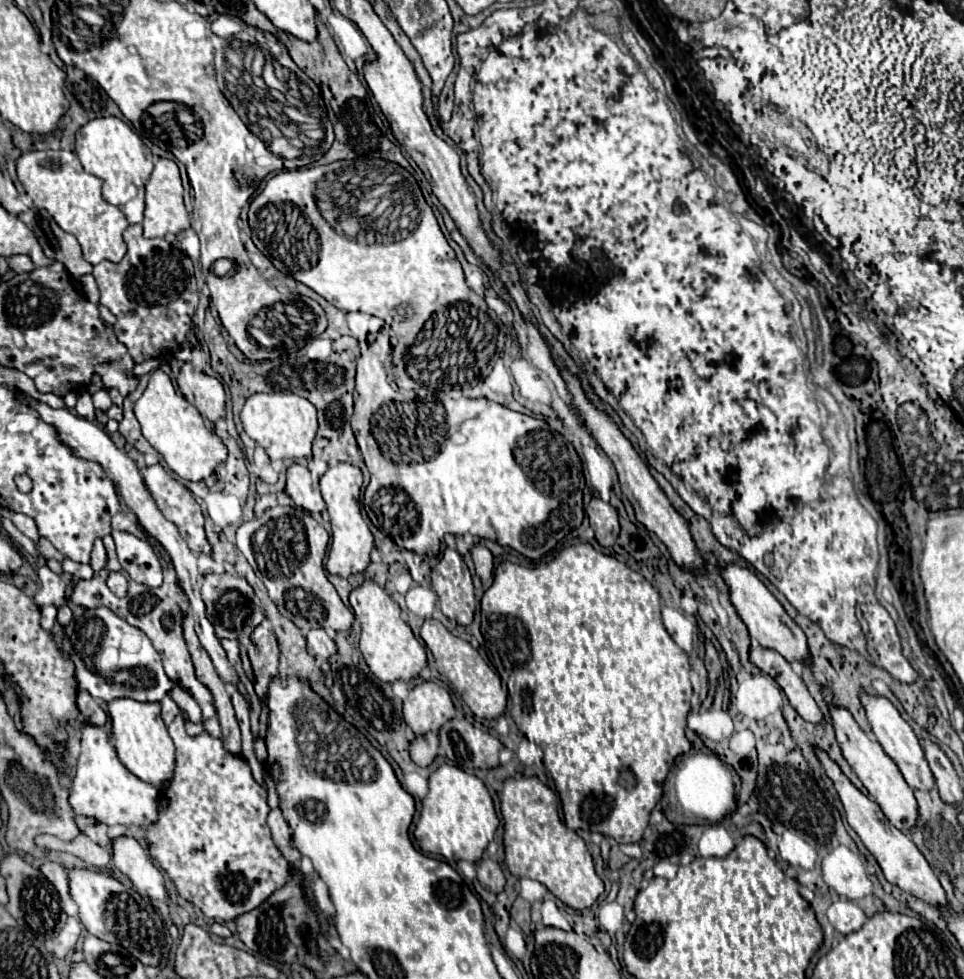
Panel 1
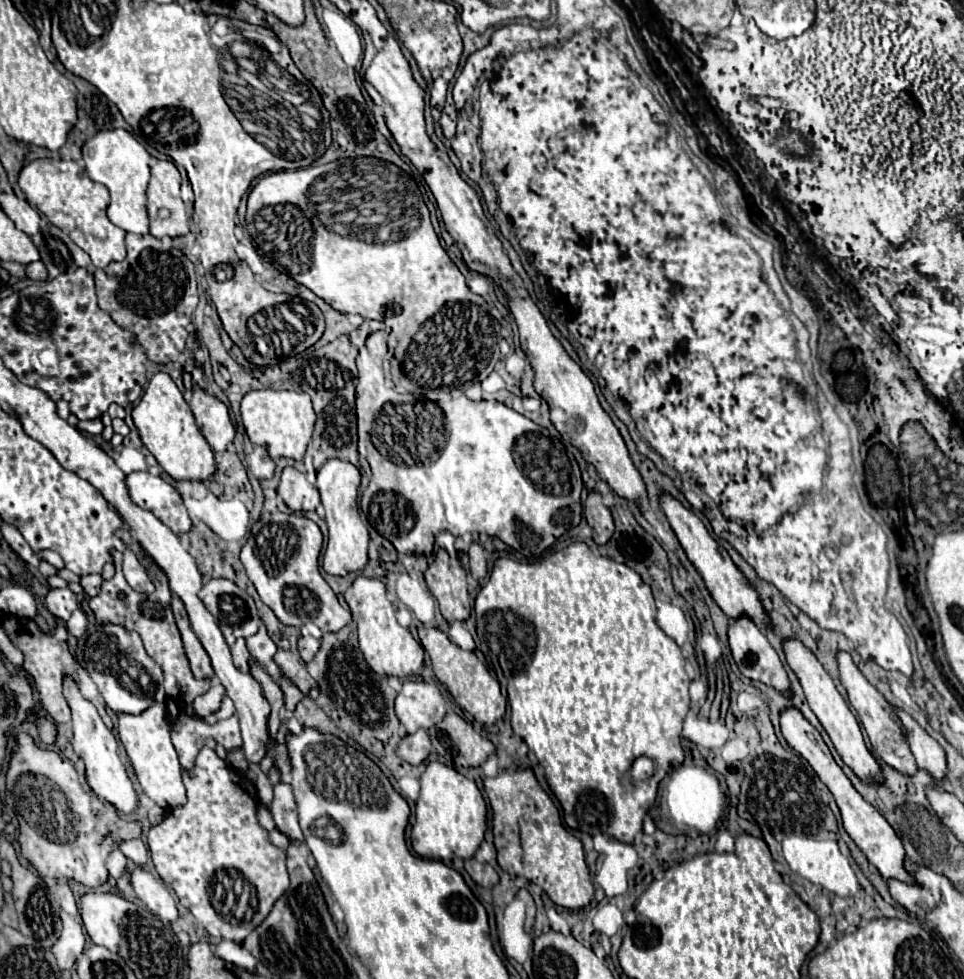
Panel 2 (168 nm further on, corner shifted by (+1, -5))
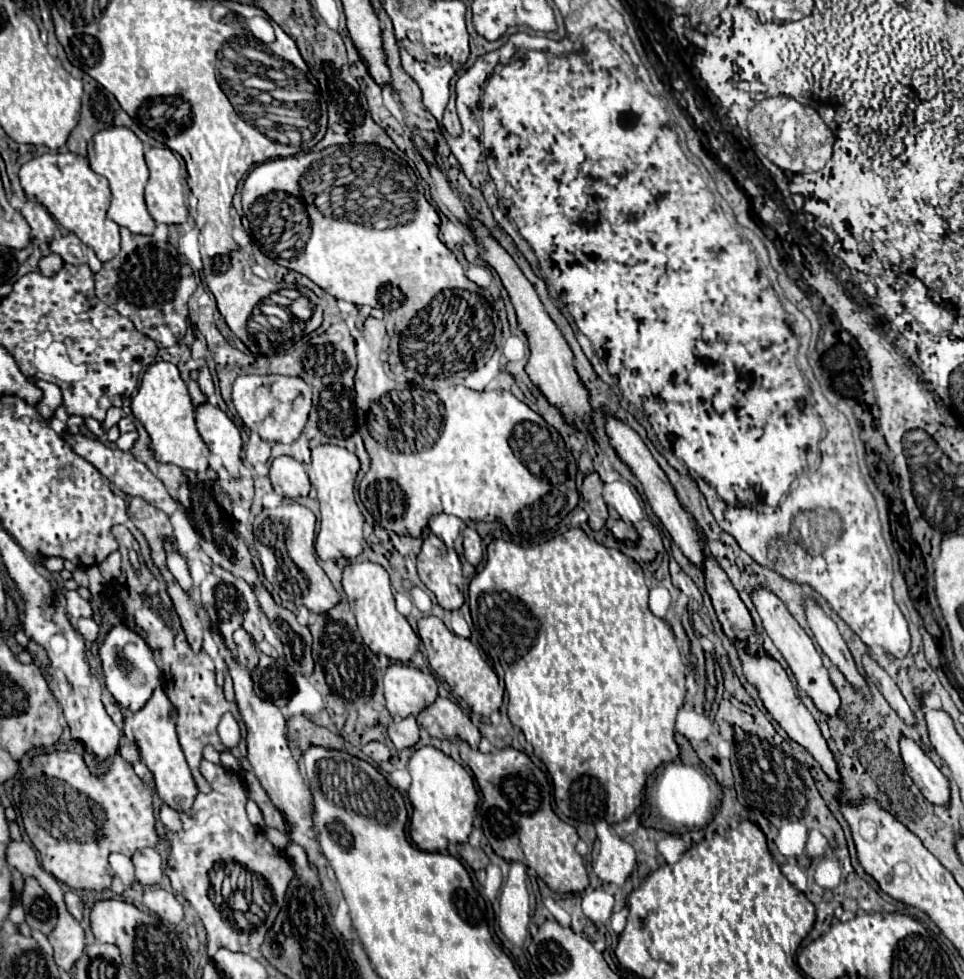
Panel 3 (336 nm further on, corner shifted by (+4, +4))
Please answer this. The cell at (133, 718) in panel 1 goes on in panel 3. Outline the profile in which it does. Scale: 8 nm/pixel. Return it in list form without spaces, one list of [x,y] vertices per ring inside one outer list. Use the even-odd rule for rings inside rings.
[[[158,687],[154,691],[154,695],[150,697],[150,701],[136,713],[126,713],[124,719],[124,735],[136,743],[136,747],[140,749],[140,755],[144,759],[144,763],[148,765],[148,769],[154,773],[156,779],[156,793],[160,795],[160,799],[176,809],[176,811],[190,811],[192,803],[198,795],[198,787],[196,781],[190,773],[190,767],[184,759],[180,741],[178,741],[178,733],[176,733],[176,711],[172,707],[172,703],[168,701],[166,693],[162,687]]]

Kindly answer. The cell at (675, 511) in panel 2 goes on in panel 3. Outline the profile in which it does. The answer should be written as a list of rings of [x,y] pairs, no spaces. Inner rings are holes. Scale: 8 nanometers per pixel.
[[[604,413],[604,429],[606,429],[606,435],[608,435],[610,445],[612,445],[612,449],[616,451],[616,455],[632,469],[634,477],[642,483],[644,493],[646,493],[646,499],[648,499],[652,511],[654,511],[656,517],[662,521],[662,525],[668,529],[668,533],[672,535],[674,543],[684,551],[684,555],[686,555],[694,565],[700,567],[700,549],[696,549],[696,537],[700,537],[700,533],[696,533],[696,525],[694,525],[692,517],[690,517],[690,515],[684,511],[684,507],[680,505],[680,501],[678,501],[678,497],[676,497],[676,493],[674,493],[674,489],[672,489],[668,477],[666,477],[664,471],[660,469],[660,465],[654,461],[652,453],[648,451],[648,447],[646,447],[644,441],[640,439],[640,435],[638,435],[632,427],[628,427],[626,423],[622,423],[618,417],[614,417],[614,415],[610,415],[610,413]]]

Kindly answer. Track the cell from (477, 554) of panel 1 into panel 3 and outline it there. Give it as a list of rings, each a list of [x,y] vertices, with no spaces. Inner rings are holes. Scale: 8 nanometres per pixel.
[[[466,527],[464,529],[464,557],[466,557],[466,561],[476,567],[482,561],[482,555],[484,555],[484,551],[482,551],[480,535],[476,533],[474,527]]]

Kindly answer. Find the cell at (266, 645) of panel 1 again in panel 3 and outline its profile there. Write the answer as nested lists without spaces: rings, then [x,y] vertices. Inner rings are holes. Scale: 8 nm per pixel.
[[[256,607],[244,611],[244,623],[242,623],[242,629],[248,631],[256,643],[260,643],[264,639],[264,633],[262,633],[262,619],[260,619],[260,611]]]

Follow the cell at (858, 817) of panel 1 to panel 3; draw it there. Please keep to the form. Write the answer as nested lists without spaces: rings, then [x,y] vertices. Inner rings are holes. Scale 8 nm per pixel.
[[[758,649],[754,653],[750,651],[742,651],[740,653],[740,663],[742,663],[742,673],[748,679],[748,683],[752,687],[756,687],[758,697],[762,699],[766,711],[778,721],[778,725],[788,733],[788,737],[796,743],[800,743],[808,753],[812,753],[812,757],[822,765],[822,769],[826,771],[826,775],[834,781],[840,779],[840,775],[836,773],[836,761],[832,761],[832,753],[828,753],[828,745],[814,721],[814,717],[808,713],[808,709],[804,707],[804,703],[798,699],[792,681],[788,677],[788,673],[782,669],[782,665],[778,661],[774,661],[766,651]]]

